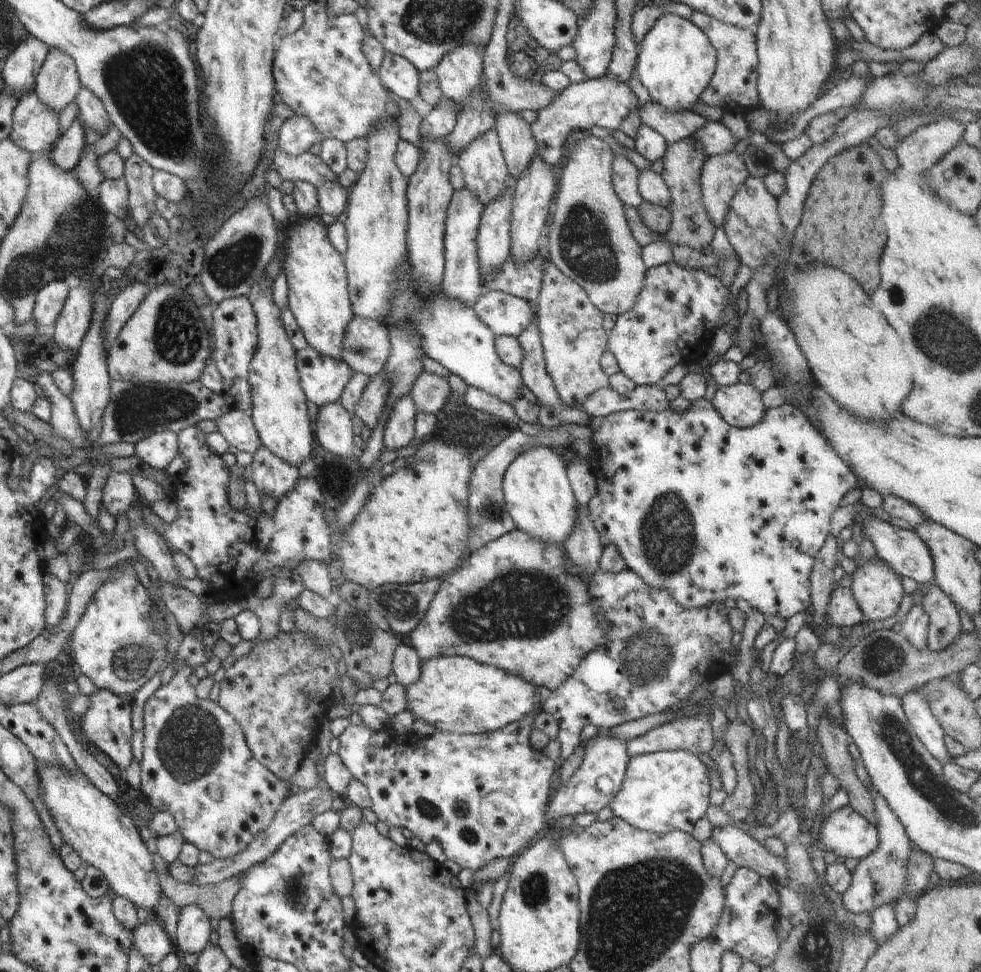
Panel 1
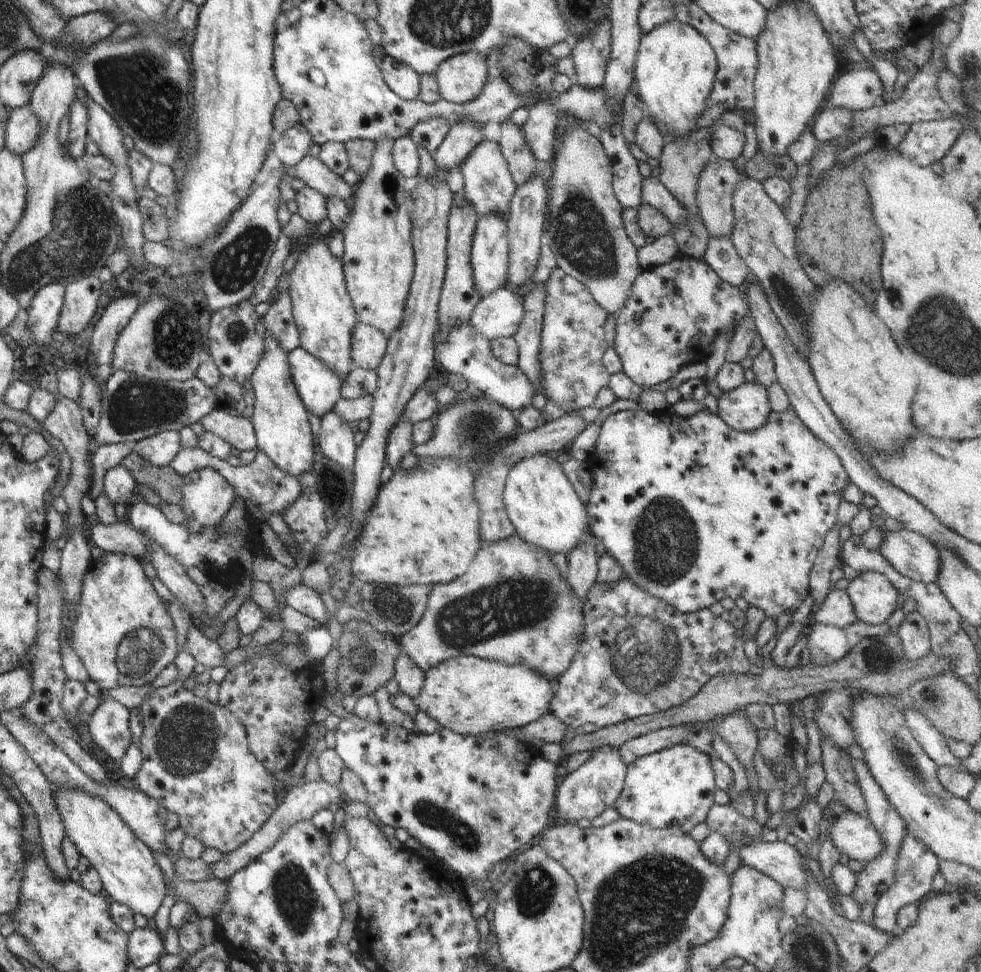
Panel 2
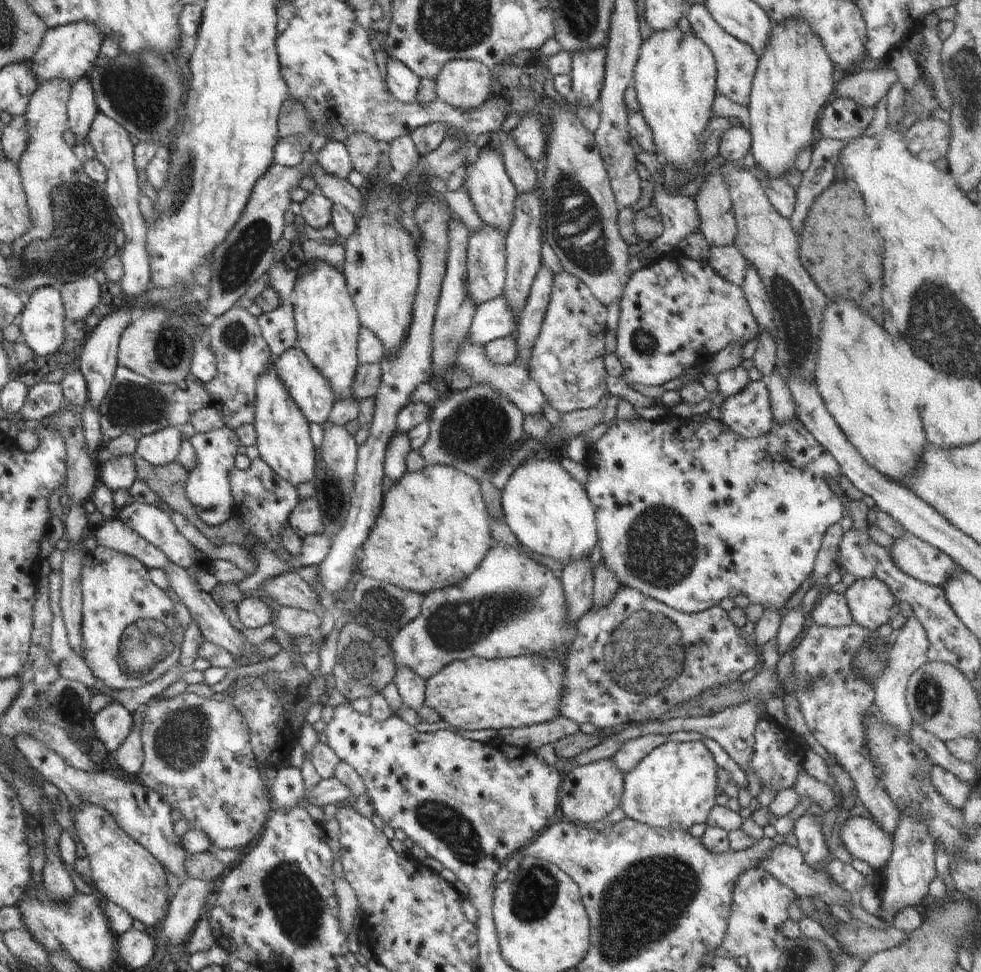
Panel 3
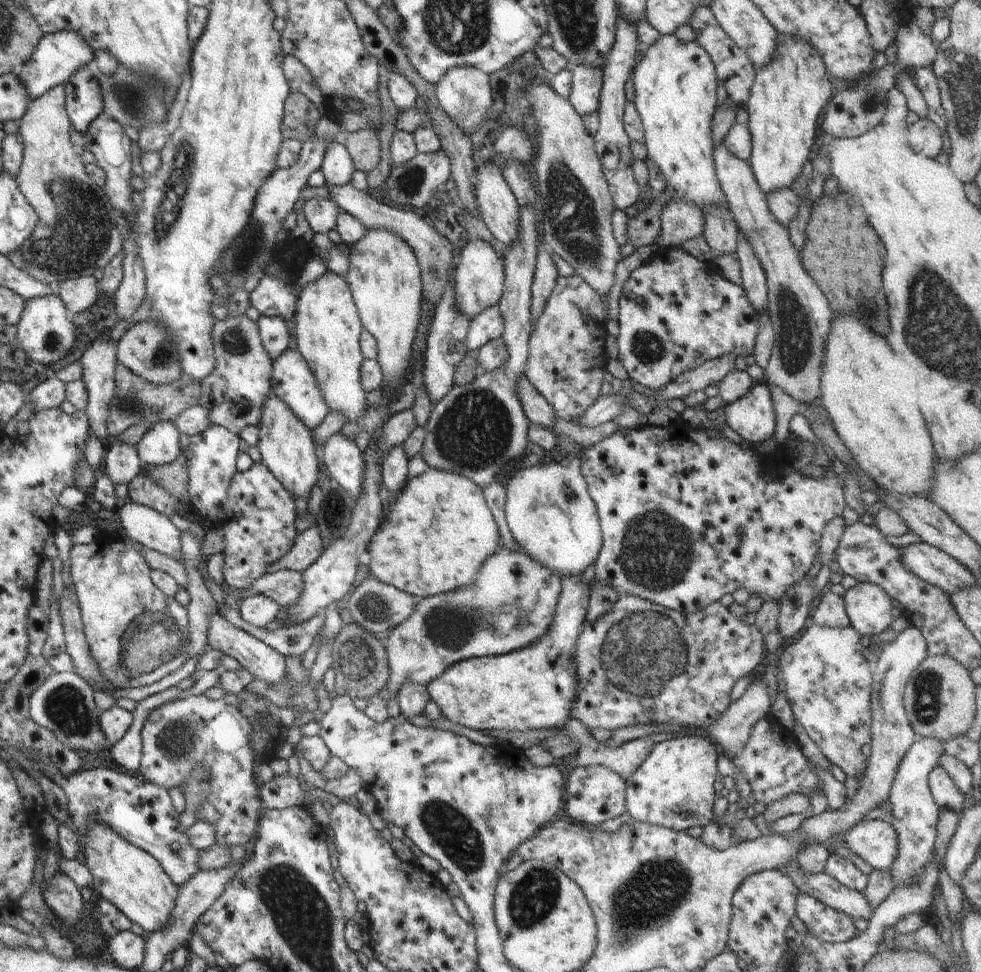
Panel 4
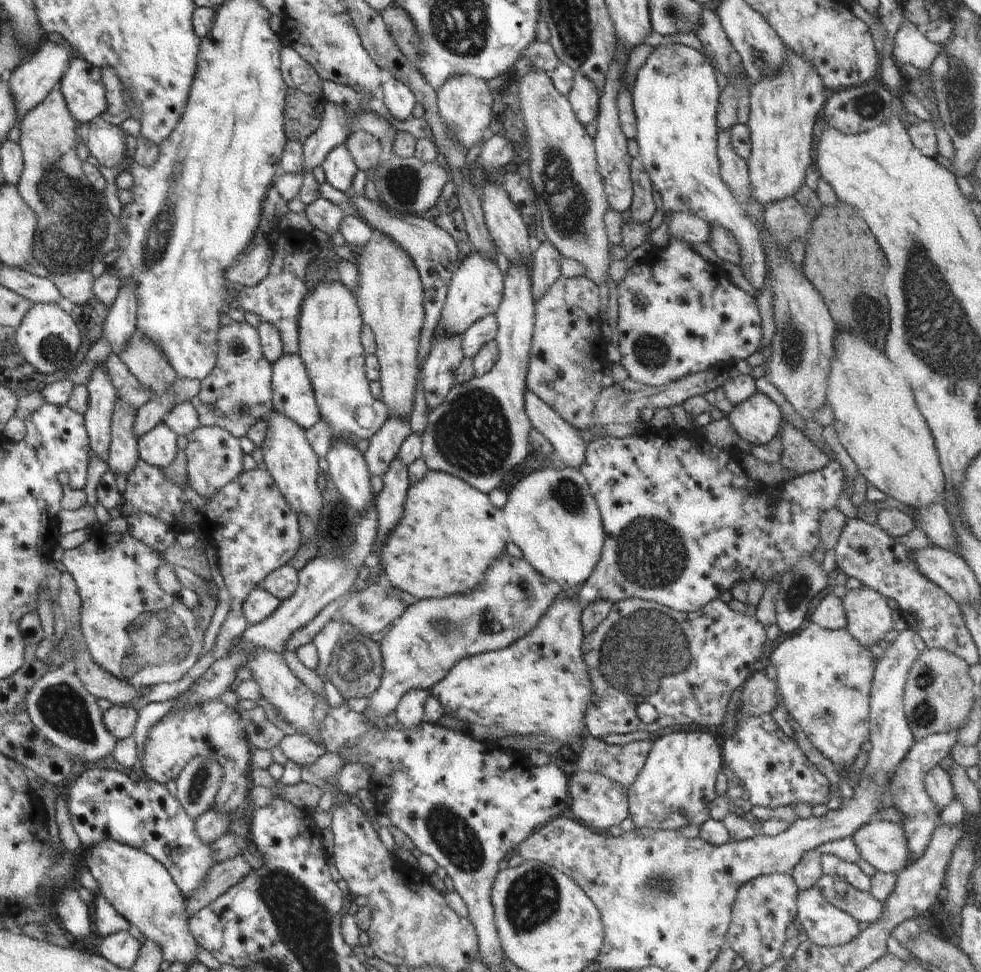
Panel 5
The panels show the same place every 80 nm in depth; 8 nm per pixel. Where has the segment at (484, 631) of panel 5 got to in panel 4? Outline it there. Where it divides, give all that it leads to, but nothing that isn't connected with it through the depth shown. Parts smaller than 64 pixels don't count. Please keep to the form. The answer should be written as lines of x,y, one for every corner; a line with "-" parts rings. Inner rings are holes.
499,545
475,572
469,585
422,598
413,615
392,629
392,634
384,641
391,673
380,697
386,701
396,697
404,683
427,686
446,668
461,660
505,655
537,643
550,630
560,595
561,578
555,572
526,554

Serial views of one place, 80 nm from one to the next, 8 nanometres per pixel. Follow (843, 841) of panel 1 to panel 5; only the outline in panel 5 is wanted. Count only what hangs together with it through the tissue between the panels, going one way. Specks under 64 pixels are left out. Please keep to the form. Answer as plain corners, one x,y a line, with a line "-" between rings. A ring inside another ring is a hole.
874,820
850,837
860,856
877,871
901,871
909,862
907,838
898,823

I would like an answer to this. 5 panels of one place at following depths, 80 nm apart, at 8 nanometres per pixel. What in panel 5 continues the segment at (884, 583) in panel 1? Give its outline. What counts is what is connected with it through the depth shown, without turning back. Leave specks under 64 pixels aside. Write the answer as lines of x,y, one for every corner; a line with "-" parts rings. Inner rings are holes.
862,585
849,589
842,602
847,618
846,630
865,647
883,644
886,632
894,628
887,598

